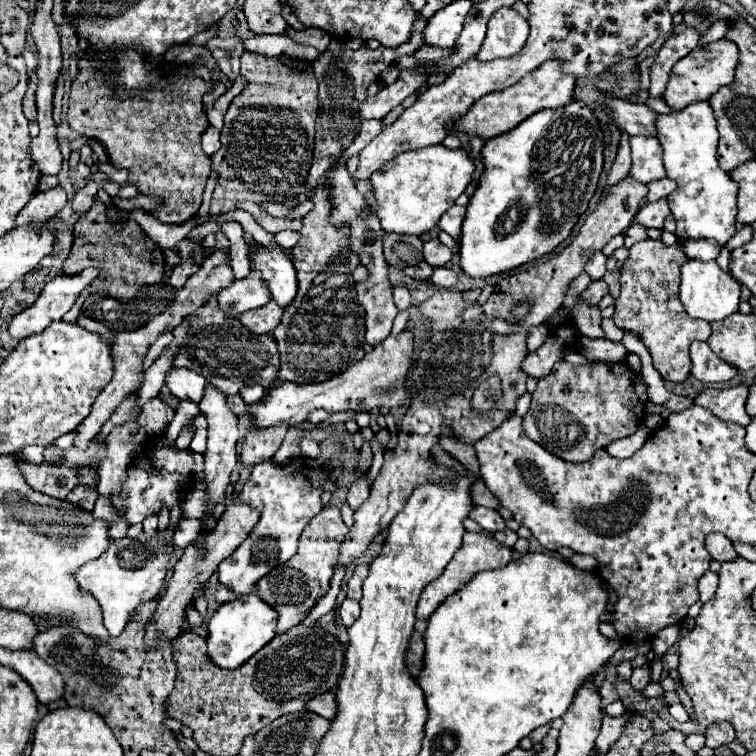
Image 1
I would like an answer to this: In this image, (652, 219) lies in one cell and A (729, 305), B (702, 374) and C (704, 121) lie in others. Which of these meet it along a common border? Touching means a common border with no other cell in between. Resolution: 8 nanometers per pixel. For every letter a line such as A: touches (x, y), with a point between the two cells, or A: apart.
A: apart
B: apart
C: touches (668, 206)

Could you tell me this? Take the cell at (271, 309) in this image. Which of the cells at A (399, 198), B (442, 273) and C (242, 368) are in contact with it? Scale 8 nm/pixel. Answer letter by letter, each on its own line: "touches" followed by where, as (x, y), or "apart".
A: apart
B: apart
C: touches (250, 331)

